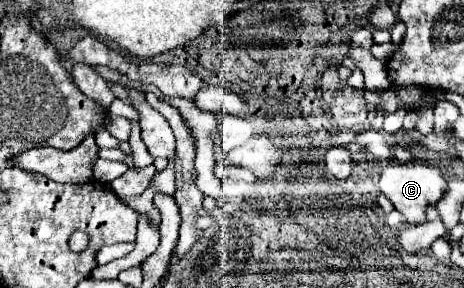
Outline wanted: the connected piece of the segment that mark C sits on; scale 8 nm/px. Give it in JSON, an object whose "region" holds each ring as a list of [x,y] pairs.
{"region":[[[424,164],[384,168],[380,176],[380,192],[394,204],[394,208],[406,218],[408,224],[420,224],[426,220],[426,210],[442,198],[444,186],[446,186],[446,180],[440,174],[440,170]]]}

